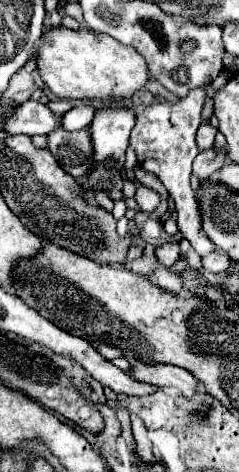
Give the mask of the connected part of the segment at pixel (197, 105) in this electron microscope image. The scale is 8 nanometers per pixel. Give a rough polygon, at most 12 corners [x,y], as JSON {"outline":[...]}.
{"outline":[[207,85],[137,115],[131,147],[175,201],[179,233],[217,251],[189,185]]}

